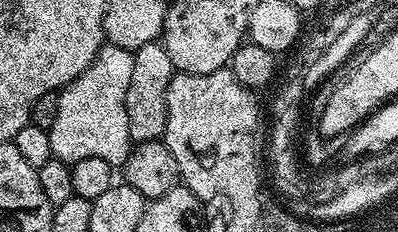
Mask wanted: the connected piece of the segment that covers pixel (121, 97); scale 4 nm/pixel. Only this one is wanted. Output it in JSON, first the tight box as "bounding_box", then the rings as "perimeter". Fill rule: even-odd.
{"bounding_box":[49,46,133,168],"perimeter":[[[109,46],[109,62],[98,60],[92,66],[88,66],[80,76],[57,94],[57,111],[55,120],[49,125],[51,136],[51,152],[60,162],[74,163],[79,160],[87,160],[87,156],[99,156],[99,160],[107,160],[114,168],[124,167],[129,158],[131,143],[127,132],[127,84],[131,84],[131,64],[133,63],[133,51],[124,50],[118,46]]]}

